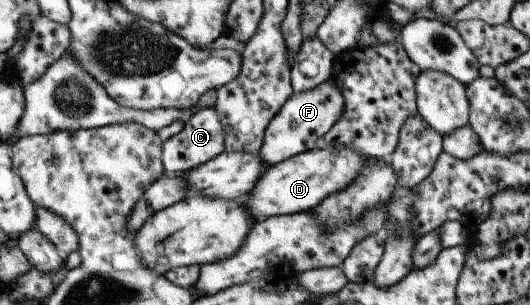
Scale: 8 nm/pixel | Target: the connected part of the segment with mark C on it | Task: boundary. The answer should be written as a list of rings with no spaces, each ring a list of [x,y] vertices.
[[[212,106],[196,110],[194,114],[190,114],[190,118],[186,122],[178,126],[178,131],[175,135],[161,142],[161,164],[163,172],[168,175],[184,174],[192,168],[196,168],[196,166],[210,161],[223,151],[224,136],[222,136],[222,128],[220,122],[218,122],[216,110]]]

